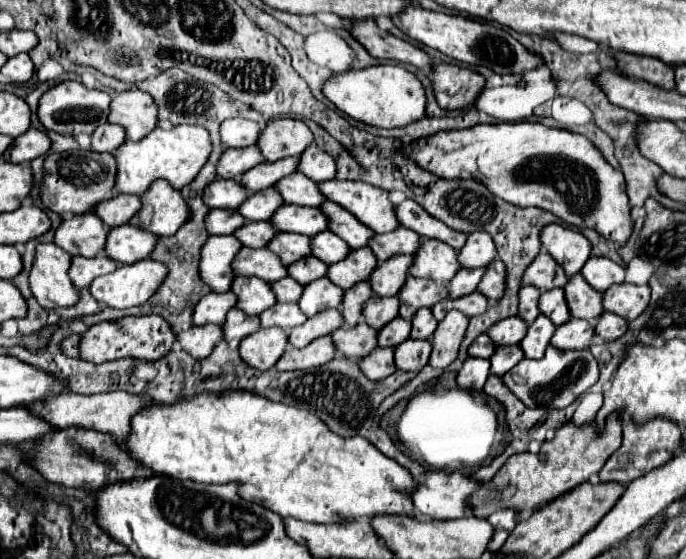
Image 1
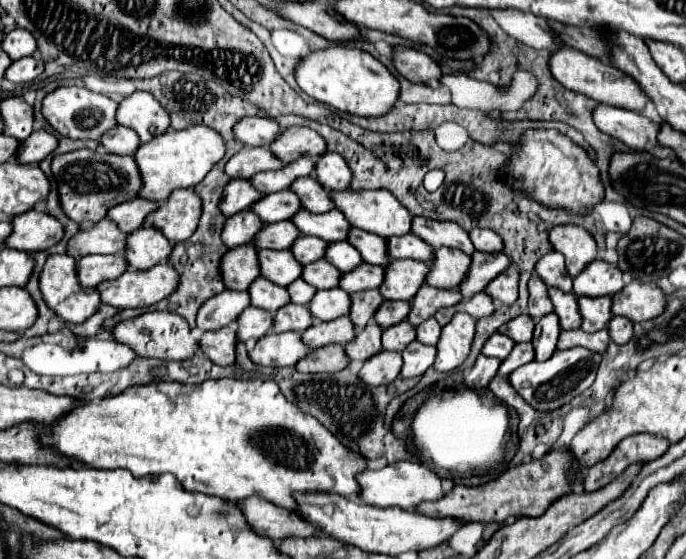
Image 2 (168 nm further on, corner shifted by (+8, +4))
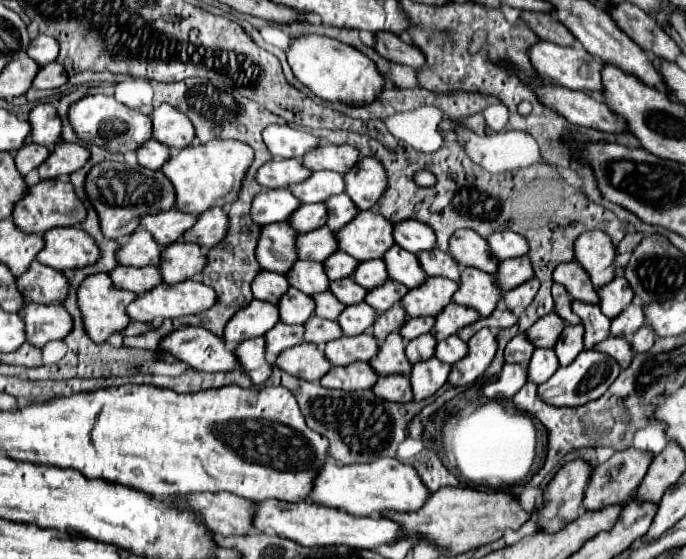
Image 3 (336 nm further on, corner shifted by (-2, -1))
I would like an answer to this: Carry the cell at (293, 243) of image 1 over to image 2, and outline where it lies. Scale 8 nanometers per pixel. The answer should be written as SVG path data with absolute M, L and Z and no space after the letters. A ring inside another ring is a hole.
M304 236L304 238L300 238L300 242L296 242L296 246L292 246L292 252L294 252L296 260L302 262L302 266L322 260L326 250L328 250L328 242L324 242L322 238L316 238L316 236Z

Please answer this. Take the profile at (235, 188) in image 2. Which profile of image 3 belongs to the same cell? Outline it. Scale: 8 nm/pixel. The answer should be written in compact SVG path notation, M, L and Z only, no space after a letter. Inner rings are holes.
M262 189L250 207L250 217L258 225L268 225L276 221L286 221L290 213L300 205L300 201L288 191L266 191Z

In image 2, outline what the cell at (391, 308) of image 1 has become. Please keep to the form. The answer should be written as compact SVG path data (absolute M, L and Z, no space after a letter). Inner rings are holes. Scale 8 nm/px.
M384 302L384 306L380 306L380 312L374 314L374 320L382 326L382 328L390 328L402 320L406 320L410 314L410 302Z

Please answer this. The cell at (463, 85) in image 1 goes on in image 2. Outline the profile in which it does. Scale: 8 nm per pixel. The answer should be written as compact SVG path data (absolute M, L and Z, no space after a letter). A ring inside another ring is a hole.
M392 46L392 64L404 78L412 82L426 82L426 80L442 78L442 70L436 64L436 60L416 48Z

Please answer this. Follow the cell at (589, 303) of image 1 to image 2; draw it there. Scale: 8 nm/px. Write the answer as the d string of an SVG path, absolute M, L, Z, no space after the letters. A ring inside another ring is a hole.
M578 298L584 318L584 332L598 332L608 326L612 318L612 298Z

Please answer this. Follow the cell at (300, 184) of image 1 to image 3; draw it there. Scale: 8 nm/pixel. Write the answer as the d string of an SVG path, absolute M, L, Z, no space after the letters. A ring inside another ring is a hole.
M346 193L340 195L332 195L326 199L326 207L330 211L330 219L326 221L326 225L332 231L338 231L340 227L344 227L348 221L354 219L354 215L358 213L358 209L354 207L354 203L350 201L350 197Z

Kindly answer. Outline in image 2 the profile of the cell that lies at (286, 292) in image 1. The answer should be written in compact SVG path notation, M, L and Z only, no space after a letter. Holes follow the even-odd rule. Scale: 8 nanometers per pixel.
M298 278L296 282L292 282L292 286L288 286L288 292L292 294L294 304L306 304L308 306L316 294L316 288L310 286L308 282L304 282L302 278Z

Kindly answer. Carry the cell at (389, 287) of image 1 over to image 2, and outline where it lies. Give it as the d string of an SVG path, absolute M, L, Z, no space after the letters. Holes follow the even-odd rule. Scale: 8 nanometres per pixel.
M392 260L392 266L386 270L384 284L380 286L380 294L386 300L406 300L410 302L416 292L426 284L430 268L424 262L416 260Z

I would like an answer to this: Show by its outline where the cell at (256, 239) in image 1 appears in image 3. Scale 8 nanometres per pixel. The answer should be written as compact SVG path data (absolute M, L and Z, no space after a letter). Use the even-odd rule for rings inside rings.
M320 227L318 231L298 235L298 257L308 261L324 261L330 253L338 249L334 233L328 227Z

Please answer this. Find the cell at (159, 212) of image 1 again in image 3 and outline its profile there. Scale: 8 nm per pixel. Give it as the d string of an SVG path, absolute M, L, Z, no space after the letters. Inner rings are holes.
M210 207L210 211L206 211L204 215L198 215L194 227L190 231L186 231L184 241L198 243L200 247L210 249L224 239L226 229L228 229L228 215L224 213L224 209Z

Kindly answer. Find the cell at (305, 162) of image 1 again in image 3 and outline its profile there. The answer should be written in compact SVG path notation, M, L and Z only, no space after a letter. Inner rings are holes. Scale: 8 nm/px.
M374 157L358 159L358 167L344 175L346 193L356 203L358 209L366 211L378 203L380 195L386 189L386 171L382 163Z

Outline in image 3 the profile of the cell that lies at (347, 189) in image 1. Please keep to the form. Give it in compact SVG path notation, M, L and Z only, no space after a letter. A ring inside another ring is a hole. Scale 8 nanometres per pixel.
M402 219L398 223L392 223L392 227L394 227L394 241L410 253L428 251L436 243L434 231L422 221Z

